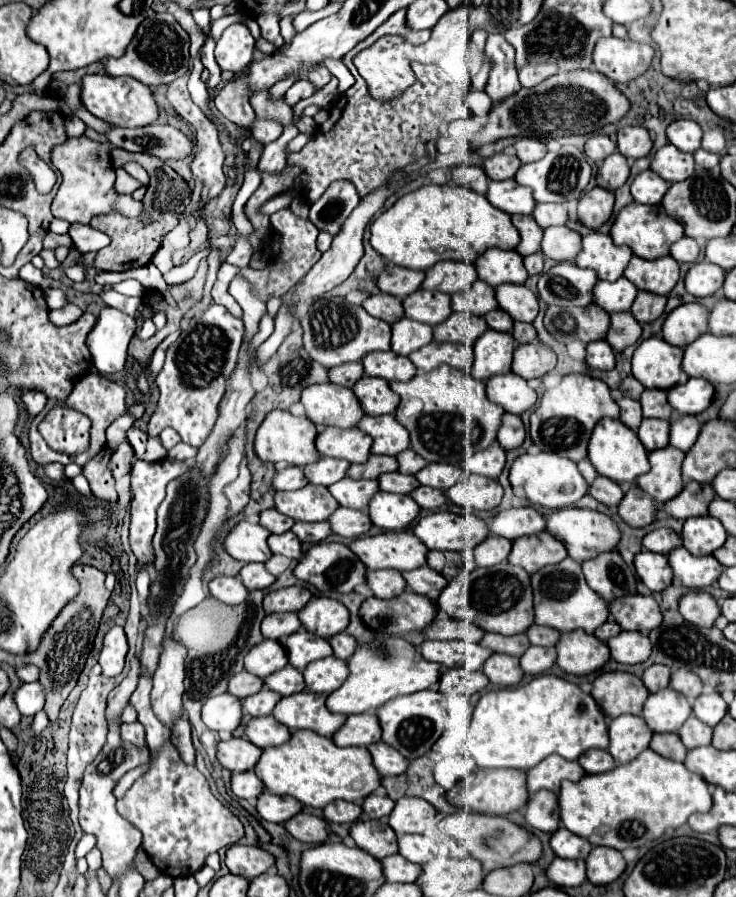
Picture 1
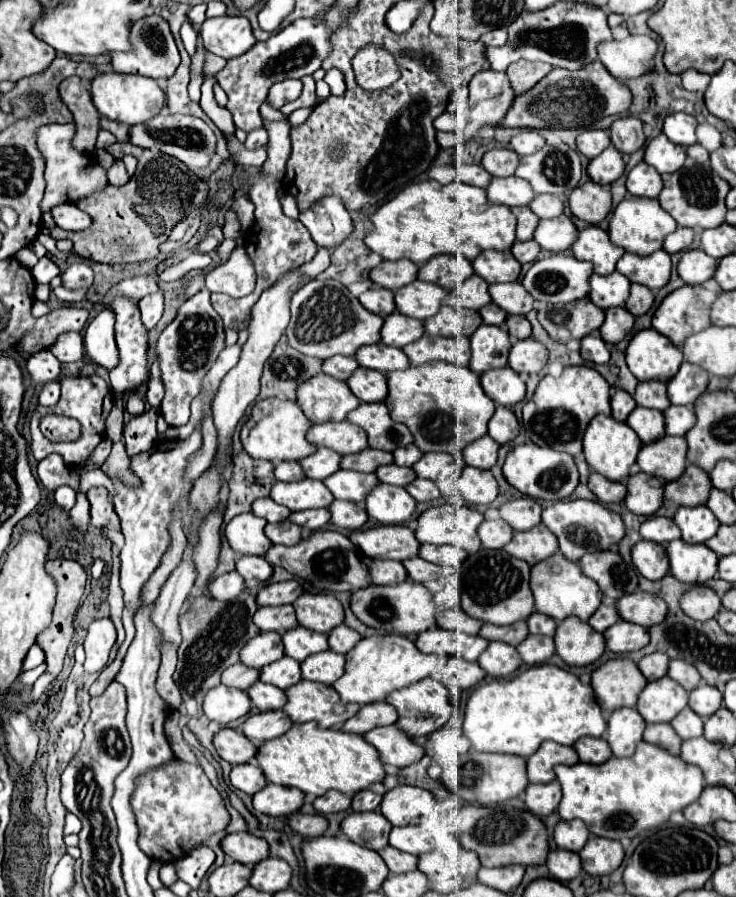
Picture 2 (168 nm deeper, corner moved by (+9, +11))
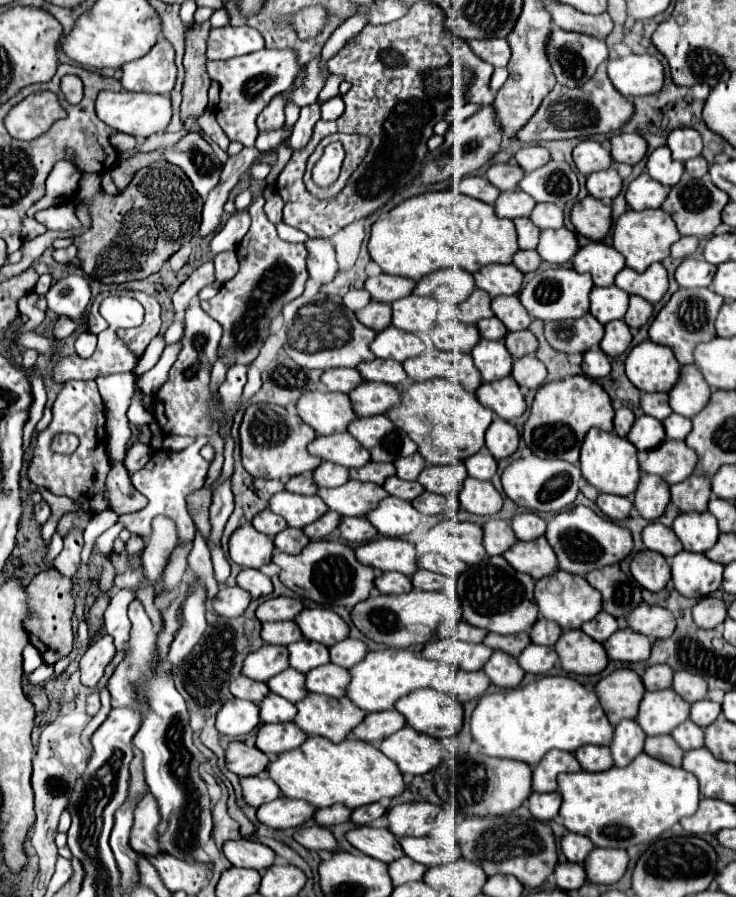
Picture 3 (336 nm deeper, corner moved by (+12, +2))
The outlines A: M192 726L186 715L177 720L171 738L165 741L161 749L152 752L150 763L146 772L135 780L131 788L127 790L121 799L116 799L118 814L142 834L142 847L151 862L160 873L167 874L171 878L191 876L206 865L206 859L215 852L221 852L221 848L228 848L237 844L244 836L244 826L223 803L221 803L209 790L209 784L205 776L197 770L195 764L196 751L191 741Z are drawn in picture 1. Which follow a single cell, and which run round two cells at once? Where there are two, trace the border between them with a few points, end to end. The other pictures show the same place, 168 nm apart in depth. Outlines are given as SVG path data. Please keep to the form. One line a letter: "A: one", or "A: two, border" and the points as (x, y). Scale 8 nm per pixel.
A: two, border (171, 738), (180, 757), (188, 764)

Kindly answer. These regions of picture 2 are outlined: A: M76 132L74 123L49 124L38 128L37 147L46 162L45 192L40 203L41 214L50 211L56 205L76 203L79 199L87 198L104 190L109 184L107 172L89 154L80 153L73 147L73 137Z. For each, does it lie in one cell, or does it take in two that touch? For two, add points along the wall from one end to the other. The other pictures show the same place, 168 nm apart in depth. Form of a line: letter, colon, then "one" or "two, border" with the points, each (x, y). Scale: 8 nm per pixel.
A: one

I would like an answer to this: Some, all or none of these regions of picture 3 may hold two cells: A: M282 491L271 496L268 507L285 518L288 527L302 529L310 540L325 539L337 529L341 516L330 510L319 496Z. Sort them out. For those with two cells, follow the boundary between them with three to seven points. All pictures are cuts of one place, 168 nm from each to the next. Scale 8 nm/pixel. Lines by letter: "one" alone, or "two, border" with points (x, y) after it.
A: two, border (329, 510), (315, 519), (302, 529)

